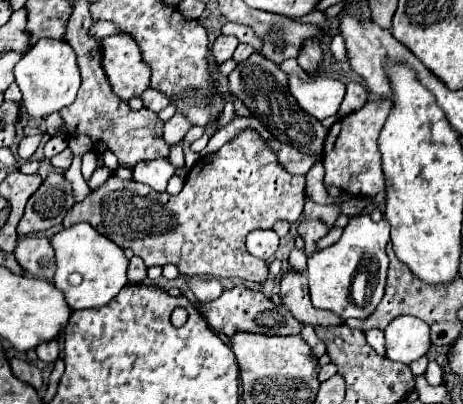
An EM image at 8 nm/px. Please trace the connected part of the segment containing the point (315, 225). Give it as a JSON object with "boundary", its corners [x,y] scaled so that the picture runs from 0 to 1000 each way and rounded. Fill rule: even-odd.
{"boundary":[[[652,542],[648,557],[644,557],[644,582],[657,592],[661,601],[661,631],[670,636],[683,616],[678,616],[678,601],[687,592],[695,592],[704,577],[713,572],[713,562],[704,552],[695,552],[691,542]]]}

